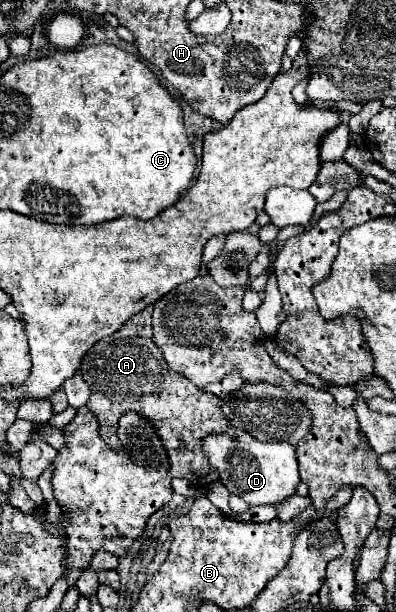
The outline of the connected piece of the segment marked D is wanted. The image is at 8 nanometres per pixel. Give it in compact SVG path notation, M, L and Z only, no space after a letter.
M228 428L226 434L204 438L204 452L228 492L240 496L248 506L280 504L294 496L300 484L294 446L288 446L288 442L260 442L240 428Z

